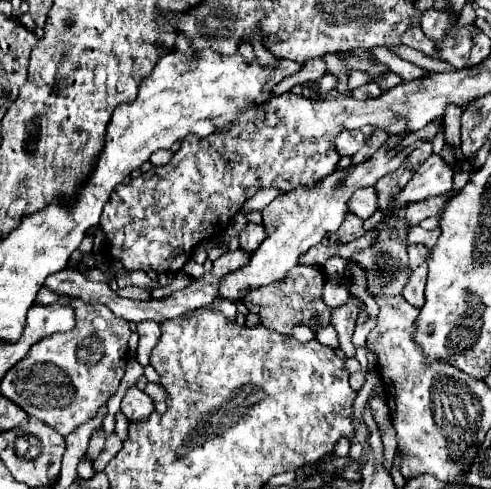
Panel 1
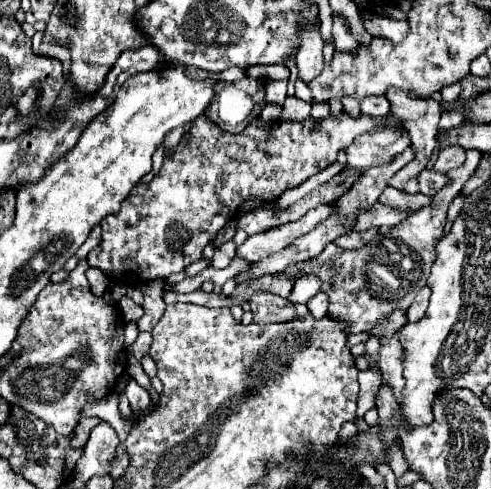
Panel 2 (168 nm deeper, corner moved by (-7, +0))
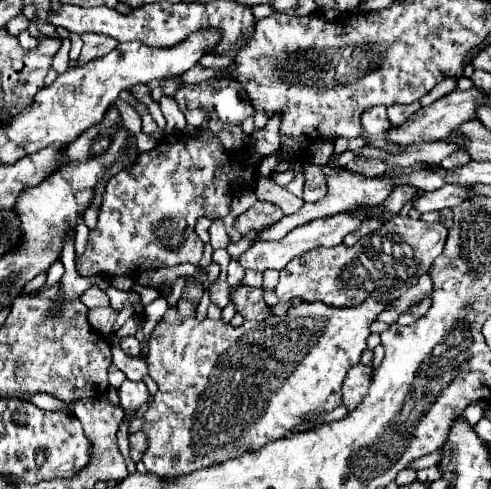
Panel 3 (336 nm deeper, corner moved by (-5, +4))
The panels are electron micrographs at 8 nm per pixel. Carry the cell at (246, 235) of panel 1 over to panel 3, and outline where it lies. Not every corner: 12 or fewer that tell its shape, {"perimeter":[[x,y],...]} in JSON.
{"perimeter":[[257,202],[237,216],[241,234],[279,222],[283,212],[271,202]]}

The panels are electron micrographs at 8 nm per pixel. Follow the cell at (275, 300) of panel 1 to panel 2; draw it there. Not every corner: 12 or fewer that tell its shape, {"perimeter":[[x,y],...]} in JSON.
{"perimeter":[[271,292],[249,298],[255,324],[289,322],[295,308]]}

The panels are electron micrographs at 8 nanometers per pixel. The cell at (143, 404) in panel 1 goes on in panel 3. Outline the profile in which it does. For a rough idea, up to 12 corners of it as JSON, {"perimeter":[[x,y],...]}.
{"perimeter":[[125,380],[119,388],[123,410],[137,410],[149,400],[141,380]]}

